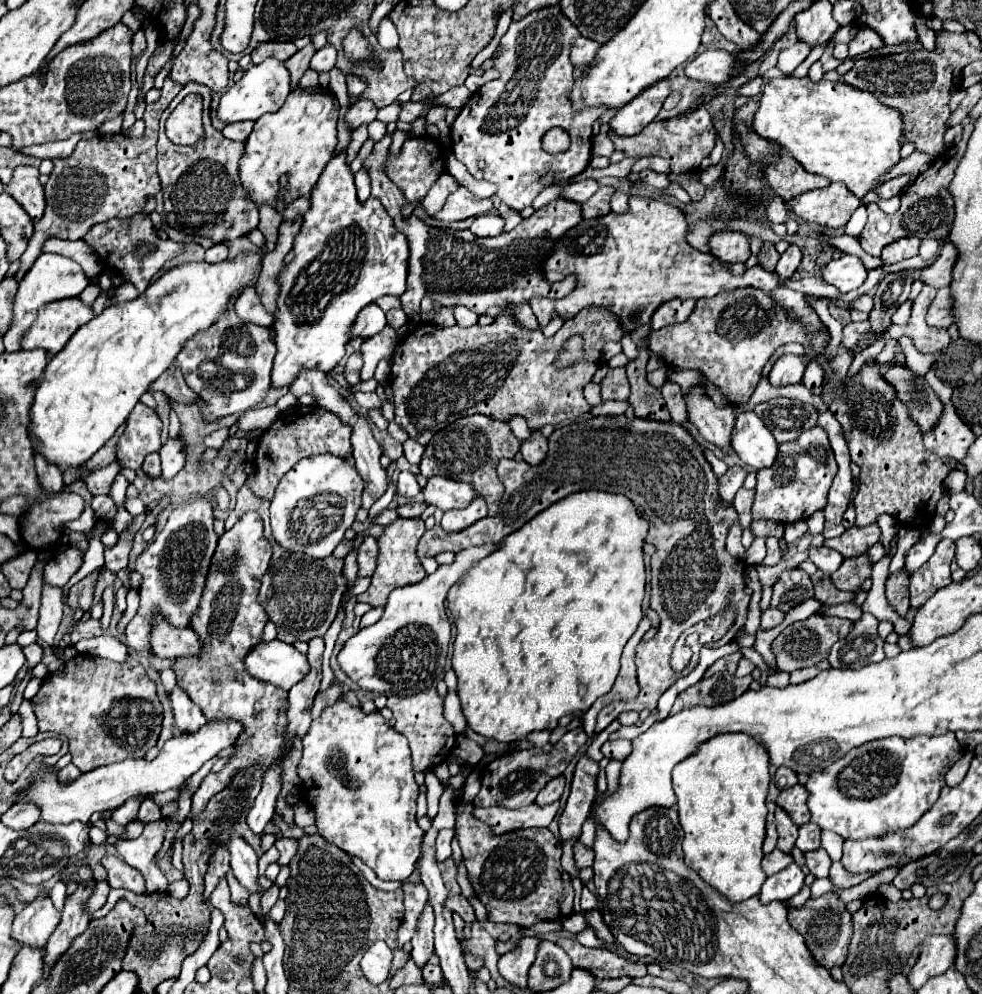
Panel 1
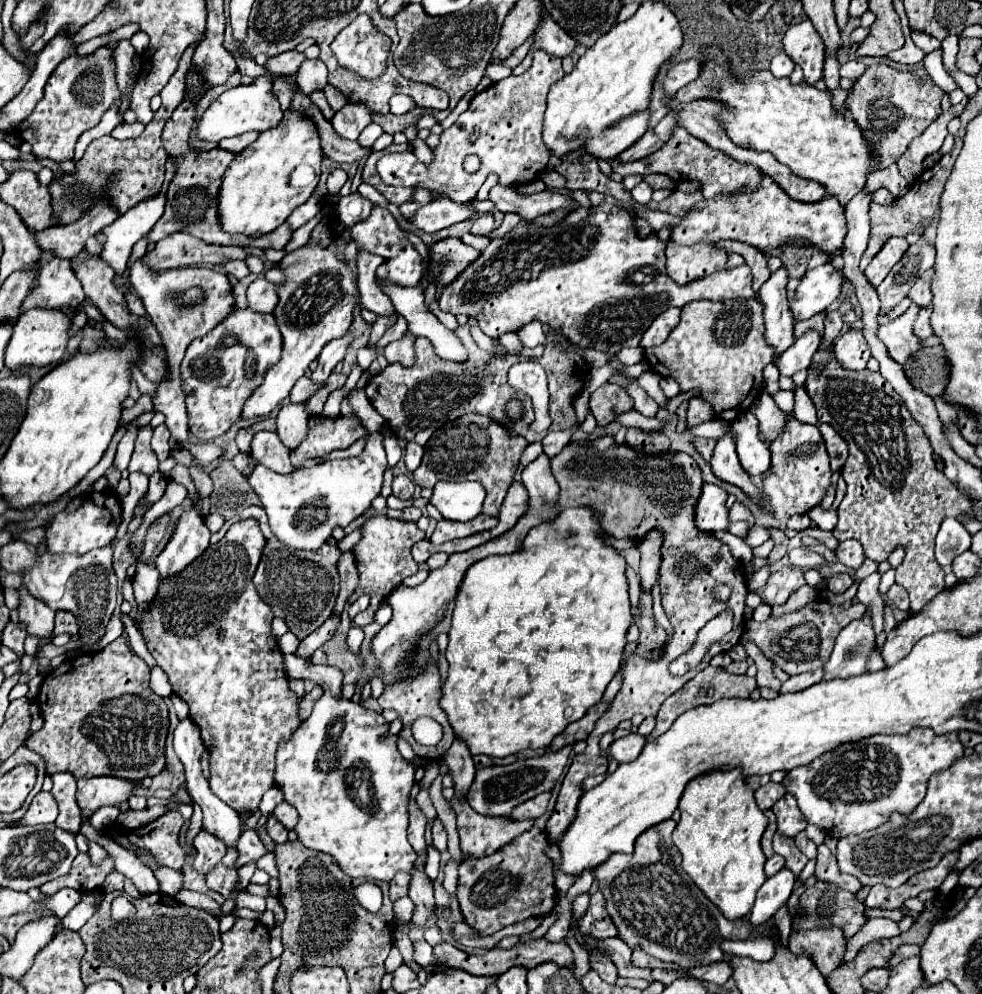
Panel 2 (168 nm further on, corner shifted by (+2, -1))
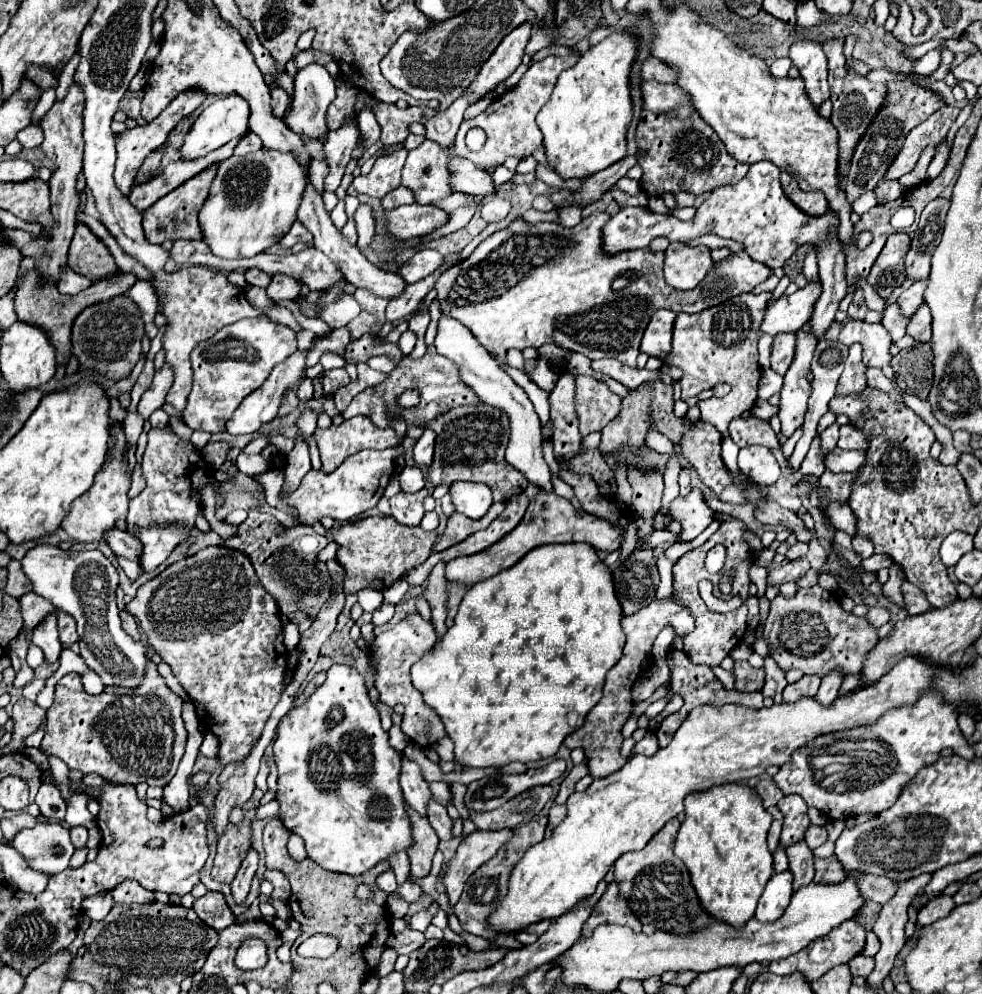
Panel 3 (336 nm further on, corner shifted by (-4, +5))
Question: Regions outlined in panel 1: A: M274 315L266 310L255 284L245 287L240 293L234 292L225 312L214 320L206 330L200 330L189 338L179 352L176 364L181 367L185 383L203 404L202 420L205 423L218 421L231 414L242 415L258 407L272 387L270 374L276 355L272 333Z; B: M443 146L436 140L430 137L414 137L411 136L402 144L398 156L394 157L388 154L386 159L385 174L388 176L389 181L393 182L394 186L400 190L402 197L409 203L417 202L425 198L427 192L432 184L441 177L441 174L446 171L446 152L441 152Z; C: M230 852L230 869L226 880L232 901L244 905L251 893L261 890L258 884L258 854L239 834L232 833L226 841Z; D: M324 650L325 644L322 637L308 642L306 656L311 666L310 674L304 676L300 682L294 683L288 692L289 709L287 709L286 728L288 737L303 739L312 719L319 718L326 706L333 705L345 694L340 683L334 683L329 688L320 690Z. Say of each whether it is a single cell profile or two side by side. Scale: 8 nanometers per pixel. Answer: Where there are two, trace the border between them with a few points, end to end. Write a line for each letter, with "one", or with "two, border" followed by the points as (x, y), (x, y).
A: two, border (240, 293), (235, 302), (235, 312), (242, 319), (261, 326), (271, 327)
B: one
C: two, border (231, 868), (235, 878), (250, 893)
D: two, border (320, 690), (313, 698), (310, 708), (312, 718)

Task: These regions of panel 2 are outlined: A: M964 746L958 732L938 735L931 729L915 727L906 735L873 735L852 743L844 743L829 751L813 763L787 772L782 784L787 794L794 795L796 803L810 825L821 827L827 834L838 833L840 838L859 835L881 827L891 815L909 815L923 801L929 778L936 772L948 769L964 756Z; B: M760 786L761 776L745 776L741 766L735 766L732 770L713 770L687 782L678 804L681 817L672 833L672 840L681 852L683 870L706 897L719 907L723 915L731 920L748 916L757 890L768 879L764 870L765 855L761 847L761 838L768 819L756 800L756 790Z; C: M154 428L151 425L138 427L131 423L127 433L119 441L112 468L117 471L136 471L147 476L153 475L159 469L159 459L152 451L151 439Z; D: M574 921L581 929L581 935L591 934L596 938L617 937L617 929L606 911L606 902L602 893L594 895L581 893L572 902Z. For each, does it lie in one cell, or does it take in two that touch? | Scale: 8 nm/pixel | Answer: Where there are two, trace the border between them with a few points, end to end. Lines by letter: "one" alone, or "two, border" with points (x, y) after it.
A: one
B: one
C: two, border (138, 427), (133, 448), (127, 468)
D: two, border (590, 896), (588, 906), (576, 922)

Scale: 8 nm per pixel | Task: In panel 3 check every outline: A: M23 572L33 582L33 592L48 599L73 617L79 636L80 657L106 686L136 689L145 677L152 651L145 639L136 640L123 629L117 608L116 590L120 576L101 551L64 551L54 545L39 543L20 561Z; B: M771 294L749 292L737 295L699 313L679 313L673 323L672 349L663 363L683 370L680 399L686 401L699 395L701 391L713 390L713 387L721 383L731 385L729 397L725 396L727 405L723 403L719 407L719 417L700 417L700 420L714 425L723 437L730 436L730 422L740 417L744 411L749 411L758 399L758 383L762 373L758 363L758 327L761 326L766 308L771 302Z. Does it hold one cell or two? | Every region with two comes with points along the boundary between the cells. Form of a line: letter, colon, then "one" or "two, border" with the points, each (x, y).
A: one
B: one

